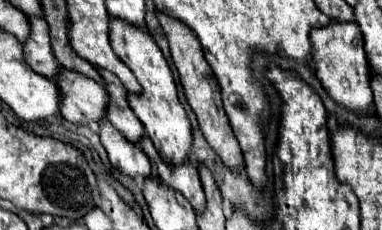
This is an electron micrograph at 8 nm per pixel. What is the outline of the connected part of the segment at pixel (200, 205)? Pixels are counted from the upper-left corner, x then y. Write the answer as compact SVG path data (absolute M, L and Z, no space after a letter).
M146 137L146 141L142 141L140 147L148 155L152 165L156 167L158 179L166 187L180 191L190 201L190 205L196 209L196 213L202 213L206 209L206 197L204 197L200 177L198 177L198 169L194 165L182 165L182 169L170 169L170 165L160 161L158 151L154 149L154 145L152 145L152 141L148 137Z

